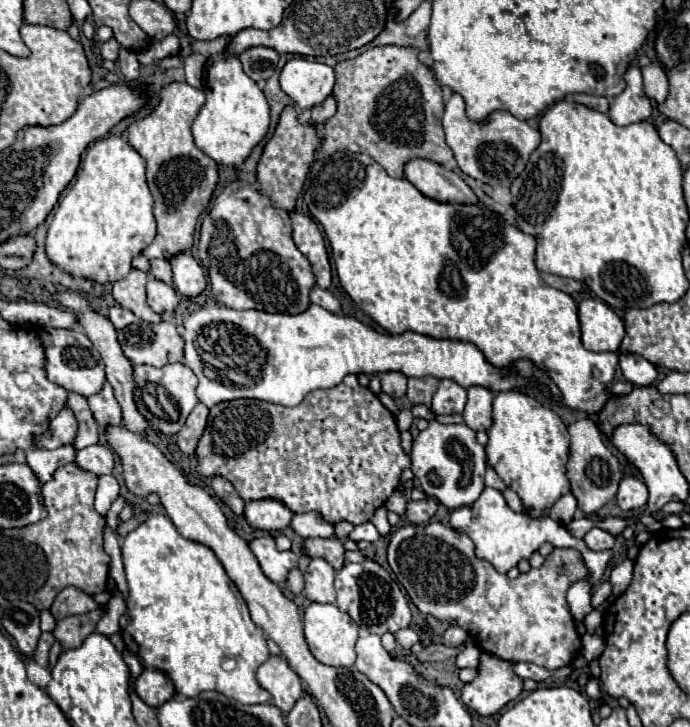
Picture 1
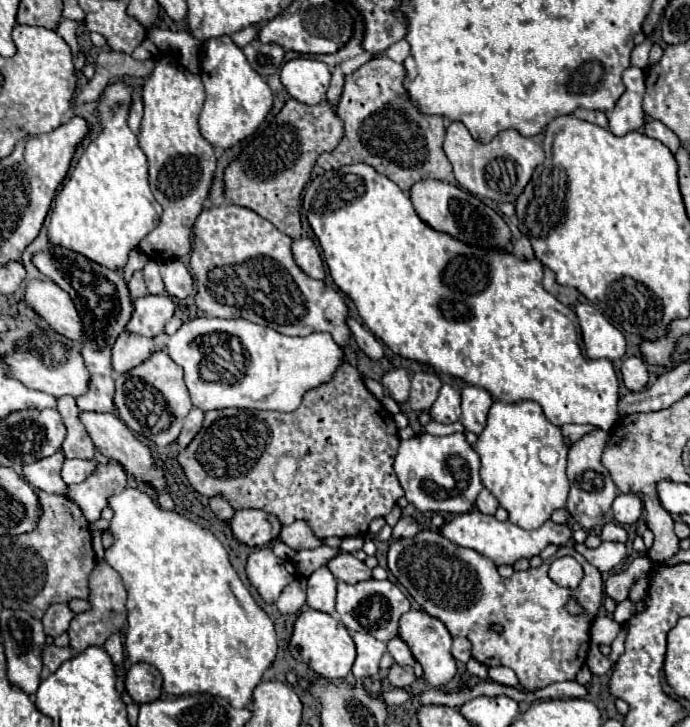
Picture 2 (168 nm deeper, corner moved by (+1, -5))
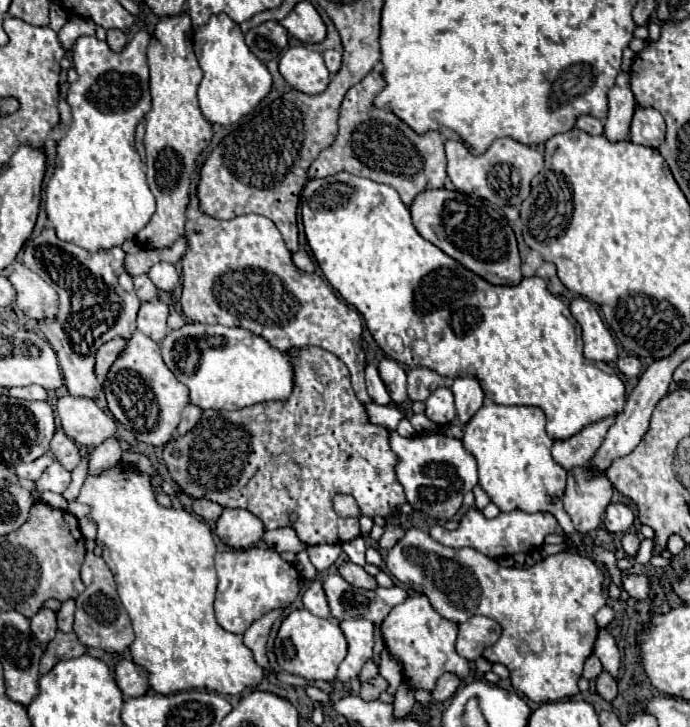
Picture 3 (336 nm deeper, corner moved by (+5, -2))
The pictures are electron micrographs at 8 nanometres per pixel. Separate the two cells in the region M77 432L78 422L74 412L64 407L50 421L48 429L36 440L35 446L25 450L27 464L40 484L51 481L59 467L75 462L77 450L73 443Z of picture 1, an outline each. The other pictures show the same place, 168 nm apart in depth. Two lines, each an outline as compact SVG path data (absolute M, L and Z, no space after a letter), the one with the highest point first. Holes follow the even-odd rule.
M64 407L49 423L48 429L34 445L40 449L57 449L63 445L73 445L78 432L78 422L74 412Z
M63 445L63 447L57 447L53 450L40 449L34 446L25 450L27 464L34 471L40 484L51 481L54 472L59 467L75 462L76 451L73 445Z

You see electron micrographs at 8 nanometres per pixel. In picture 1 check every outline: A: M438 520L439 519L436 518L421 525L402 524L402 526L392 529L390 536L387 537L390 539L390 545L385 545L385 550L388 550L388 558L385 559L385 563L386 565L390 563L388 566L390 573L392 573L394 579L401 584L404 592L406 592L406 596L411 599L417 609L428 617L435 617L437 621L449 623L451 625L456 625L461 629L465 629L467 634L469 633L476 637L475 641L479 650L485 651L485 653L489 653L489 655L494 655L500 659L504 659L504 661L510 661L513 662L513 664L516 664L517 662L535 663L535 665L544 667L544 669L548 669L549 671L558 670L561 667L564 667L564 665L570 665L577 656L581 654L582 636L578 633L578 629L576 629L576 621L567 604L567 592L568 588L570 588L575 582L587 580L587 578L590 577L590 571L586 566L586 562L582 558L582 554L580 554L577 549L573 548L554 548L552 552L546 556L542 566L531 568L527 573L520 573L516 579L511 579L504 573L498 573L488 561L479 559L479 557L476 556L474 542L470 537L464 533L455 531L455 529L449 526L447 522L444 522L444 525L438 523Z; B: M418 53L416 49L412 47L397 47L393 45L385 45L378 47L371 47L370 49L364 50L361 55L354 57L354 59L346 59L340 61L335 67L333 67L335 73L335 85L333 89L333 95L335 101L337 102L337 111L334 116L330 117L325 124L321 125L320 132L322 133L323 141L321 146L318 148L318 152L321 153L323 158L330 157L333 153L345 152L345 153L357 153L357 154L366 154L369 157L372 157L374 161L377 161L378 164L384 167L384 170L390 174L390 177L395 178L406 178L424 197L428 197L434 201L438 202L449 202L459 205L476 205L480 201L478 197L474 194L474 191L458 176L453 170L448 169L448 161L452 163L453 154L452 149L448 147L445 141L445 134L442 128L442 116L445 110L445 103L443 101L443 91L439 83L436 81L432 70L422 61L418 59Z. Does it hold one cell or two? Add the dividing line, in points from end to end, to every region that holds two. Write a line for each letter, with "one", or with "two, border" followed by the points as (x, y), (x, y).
A: one
B: two, border (445, 166), (428, 158), (412, 158), (404, 166), (403, 174), (405, 177)

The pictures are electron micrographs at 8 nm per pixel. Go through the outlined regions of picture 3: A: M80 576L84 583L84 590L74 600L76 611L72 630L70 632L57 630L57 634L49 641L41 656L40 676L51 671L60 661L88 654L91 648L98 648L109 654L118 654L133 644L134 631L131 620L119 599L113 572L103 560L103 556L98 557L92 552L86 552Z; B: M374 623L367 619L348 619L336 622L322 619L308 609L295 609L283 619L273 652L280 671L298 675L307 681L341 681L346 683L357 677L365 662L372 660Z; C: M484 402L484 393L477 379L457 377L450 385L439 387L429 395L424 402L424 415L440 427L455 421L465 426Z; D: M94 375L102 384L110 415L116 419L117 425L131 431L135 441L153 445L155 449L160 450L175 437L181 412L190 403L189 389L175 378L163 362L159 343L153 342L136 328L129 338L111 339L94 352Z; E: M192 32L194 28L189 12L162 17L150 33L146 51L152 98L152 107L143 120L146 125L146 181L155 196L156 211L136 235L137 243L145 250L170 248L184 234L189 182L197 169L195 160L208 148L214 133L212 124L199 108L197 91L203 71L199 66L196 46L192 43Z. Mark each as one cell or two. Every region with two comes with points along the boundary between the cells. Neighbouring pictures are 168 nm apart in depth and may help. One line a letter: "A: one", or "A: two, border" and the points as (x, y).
A: two, border (71, 630), (77, 635), (82, 644), (90, 648)
B: two, border (338, 622), (337, 624), (344, 636), (347, 647), (346, 654), (338, 664), (334, 680)
C: two, border (449, 385), (453, 403), (457, 420)
D: two, border (126, 338), (121, 352), (110, 365), (101, 383)
E: one

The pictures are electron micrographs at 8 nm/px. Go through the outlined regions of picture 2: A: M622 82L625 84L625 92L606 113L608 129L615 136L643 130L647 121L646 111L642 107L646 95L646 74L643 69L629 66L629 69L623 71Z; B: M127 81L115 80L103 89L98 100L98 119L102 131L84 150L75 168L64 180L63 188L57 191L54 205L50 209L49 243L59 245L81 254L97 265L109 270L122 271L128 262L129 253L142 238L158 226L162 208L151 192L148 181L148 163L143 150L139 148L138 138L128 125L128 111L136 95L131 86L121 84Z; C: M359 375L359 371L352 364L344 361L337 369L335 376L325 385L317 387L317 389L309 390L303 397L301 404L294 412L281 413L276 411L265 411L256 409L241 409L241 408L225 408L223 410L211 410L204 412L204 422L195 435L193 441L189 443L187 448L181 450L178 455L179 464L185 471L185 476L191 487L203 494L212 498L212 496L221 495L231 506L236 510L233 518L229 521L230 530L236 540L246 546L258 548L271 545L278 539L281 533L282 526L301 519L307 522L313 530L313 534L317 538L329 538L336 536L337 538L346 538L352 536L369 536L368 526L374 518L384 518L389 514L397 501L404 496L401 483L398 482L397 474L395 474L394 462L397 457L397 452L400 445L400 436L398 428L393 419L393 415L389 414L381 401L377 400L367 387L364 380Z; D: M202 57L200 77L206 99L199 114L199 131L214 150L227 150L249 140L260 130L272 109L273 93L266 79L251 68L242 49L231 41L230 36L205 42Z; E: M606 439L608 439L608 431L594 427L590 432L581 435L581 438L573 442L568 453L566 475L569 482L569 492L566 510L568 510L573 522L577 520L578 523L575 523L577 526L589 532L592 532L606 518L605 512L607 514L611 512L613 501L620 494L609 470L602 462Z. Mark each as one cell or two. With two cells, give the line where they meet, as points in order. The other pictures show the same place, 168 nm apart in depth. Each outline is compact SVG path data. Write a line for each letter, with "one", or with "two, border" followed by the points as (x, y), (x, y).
A: one
B: one
C: two, border (236, 511), (248, 507), (262, 509), (272, 513), (282, 525)
D: one
E: one

